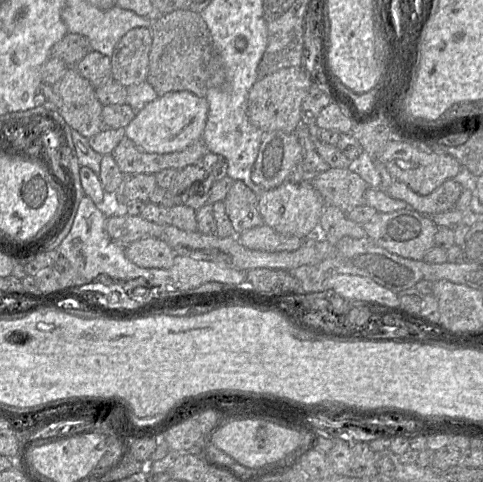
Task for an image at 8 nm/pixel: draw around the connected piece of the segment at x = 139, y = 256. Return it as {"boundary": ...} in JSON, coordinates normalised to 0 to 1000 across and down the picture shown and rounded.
{"boundary":[[[298,492],[257,515],[261,533],[294,556],[350,558],[360,544],[364,525],[335,496]]]}

